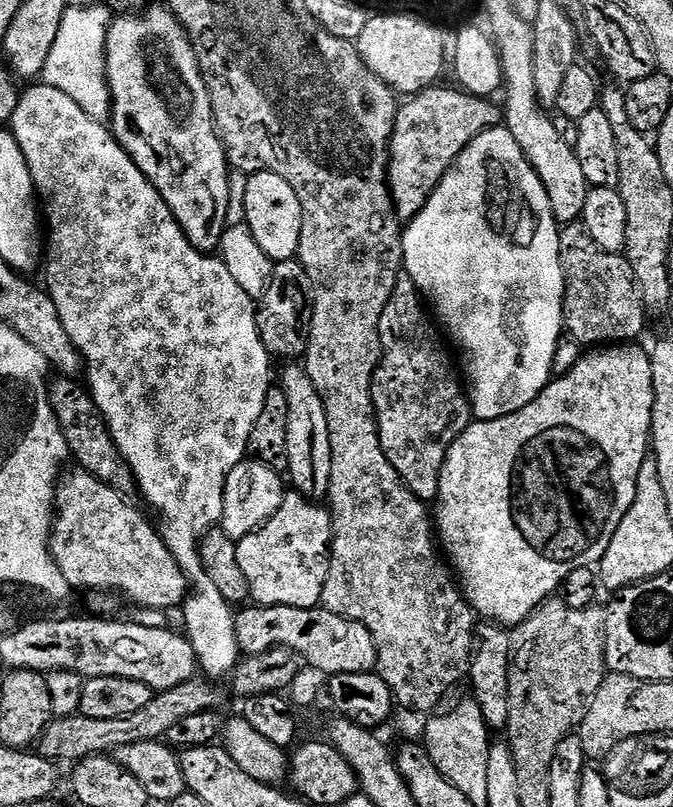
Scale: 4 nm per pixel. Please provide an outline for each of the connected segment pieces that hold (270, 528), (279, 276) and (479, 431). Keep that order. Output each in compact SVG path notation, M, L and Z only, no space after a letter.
M295 490L285 491L282 506L265 522L257 532L243 536L237 543L238 566L250 582L250 600L262 608L294 606L314 608L320 604L322 590L326 586L326 574L332 557L332 513L323 503L308 500Z
M299 259L281 260L275 265L272 280L258 300L256 325L269 357L296 362L308 351L312 321L312 287Z
M625 342L585 351L578 366L574 366L570 374L555 377L541 390L538 398L530 402L530 406L522 406L522 410L502 418L476 420L450 446L446 462L442 462L440 485L434 501L434 528L438 533L439 547L458 581L458 587L477 617L501 626L521 624L539 604L543 604L555 593L552 592L555 588L557 591L563 585L566 577L574 570L599 565L600 559L606 554L606 546L610 546L614 530L622 526L622 518L626 518L634 502L642 462L650 456L654 374L650 374L649 349L639 348L640 346L636 342Z

